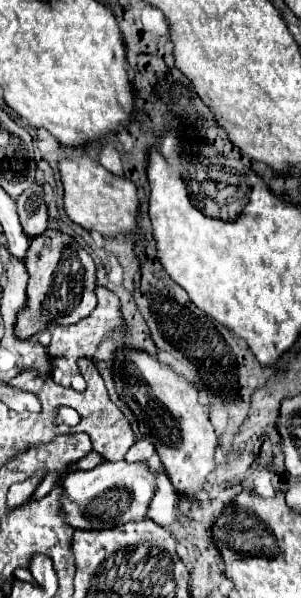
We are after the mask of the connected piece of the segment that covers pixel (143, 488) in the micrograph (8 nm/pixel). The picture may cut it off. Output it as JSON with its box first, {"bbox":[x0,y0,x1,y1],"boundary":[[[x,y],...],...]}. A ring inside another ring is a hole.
{"bbox":[63,462,157,530],"boundary":[[[103,462],[91,470],[71,472],[63,482],[67,500],[63,500],[65,518],[71,526],[83,530],[115,528],[131,520],[143,520],[157,488],[157,472],[149,470],[147,462]]]}

